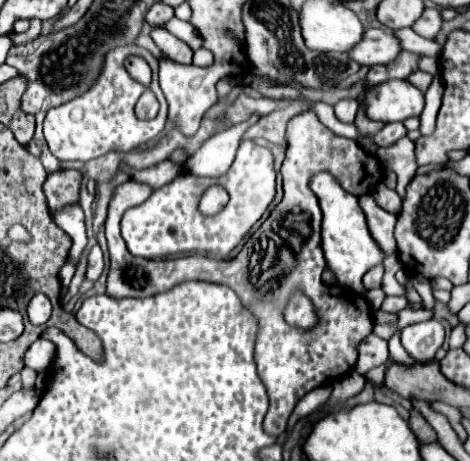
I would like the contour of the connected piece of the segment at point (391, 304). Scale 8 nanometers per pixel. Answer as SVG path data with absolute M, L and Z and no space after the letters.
M386 296L384 302L382 302L382 310L384 312L400 312L406 306L408 306L408 300L400 298L400 296Z

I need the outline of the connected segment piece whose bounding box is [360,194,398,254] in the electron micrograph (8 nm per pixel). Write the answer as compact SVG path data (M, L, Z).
M370 194L366 196L360 196L360 206L366 214L366 220L368 220L368 228L370 228L370 234L374 236L374 240L378 240L380 248L386 252L386 254L392 254L396 252L396 240L394 240L394 226L396 226L396 216L382 210L374 198Z

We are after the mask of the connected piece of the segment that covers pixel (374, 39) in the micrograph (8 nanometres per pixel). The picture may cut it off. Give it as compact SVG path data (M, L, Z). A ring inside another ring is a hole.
M370 28L364 32L364 40L356 48L352 48L348 56L362 66L374 66L394 62L400 52L402 52L400 40L392 30Z

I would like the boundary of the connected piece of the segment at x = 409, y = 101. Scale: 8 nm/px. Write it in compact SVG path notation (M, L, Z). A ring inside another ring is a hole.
M390 80L368 92L368 116L380 122L402 122L420 116L424 108L424 92L408 80Z

